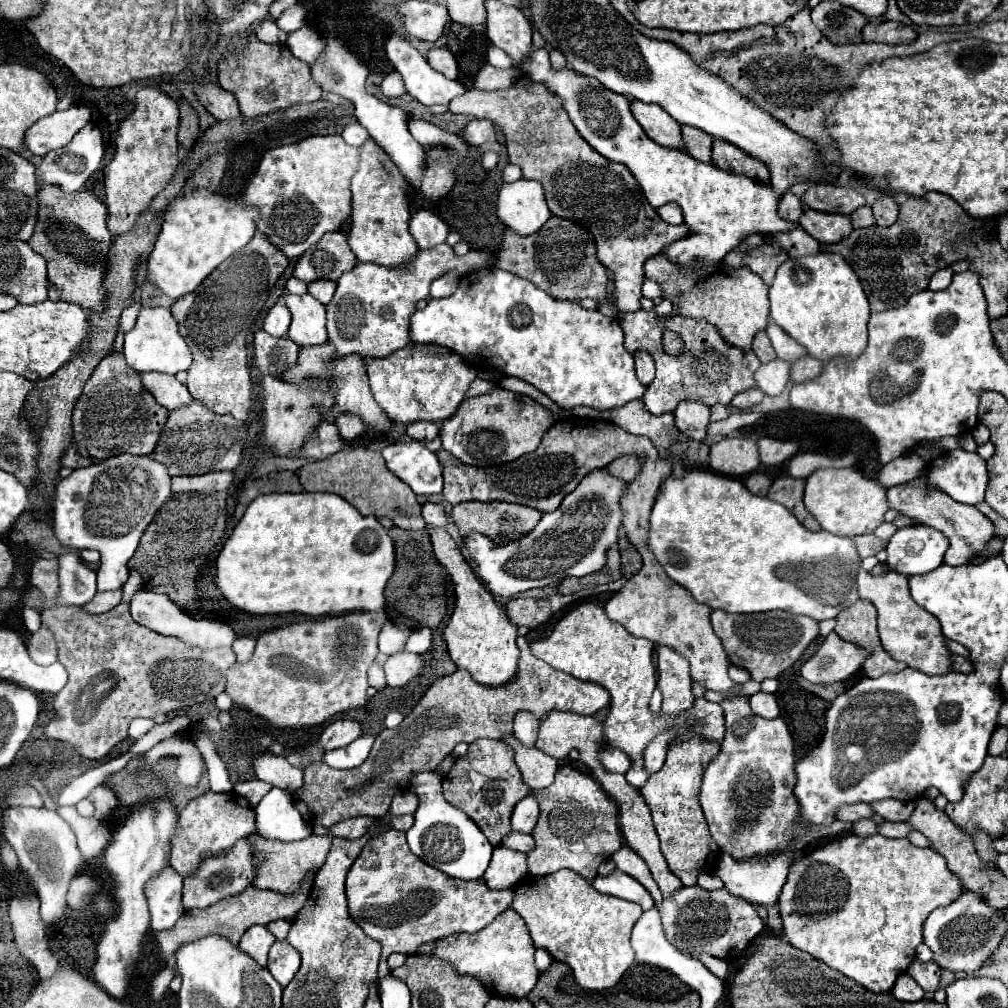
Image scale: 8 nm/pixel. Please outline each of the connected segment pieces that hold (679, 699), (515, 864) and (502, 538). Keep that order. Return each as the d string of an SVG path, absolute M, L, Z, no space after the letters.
M658 647L658 687L664 697L664 715L676 715L692 707L694 695L688 661L670 647Z
M496 847L492 863L484 873L484 883L490 889L508 889L508 887L514 887L526 873L528 871L526 871L524 853Z
M466 501L458 503L452 509L452 519L458 525L462 537L468 535L468 531L484 531L484 535L492 535L498 543L506 543L508 539L520 539L520 535L526 535L532 525L540 521L540 511L524 505L514 505L514 503L504 503L504 501Z

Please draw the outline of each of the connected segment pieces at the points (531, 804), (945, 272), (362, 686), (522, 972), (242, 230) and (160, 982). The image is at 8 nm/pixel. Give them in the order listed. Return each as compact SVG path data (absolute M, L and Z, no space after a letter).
M528 795L526 799L522 799L512 813L512 829L520 831L520 833L530 833L538 821L540 809L538 809L538 801L534 795Z
M948 267L948 269L940 269L940 271L936 271L934 275L932 275L932 279L930 279L930 289L946 289L948 285L950 285L950 279L952 279L952 275L954 275L954 271Z
M354 611L324 619L308 619L268 631L258 639L250 661L234 663L228 669L226 693L232 697L234 705L252 711L278 729L314 727L328 721L336 713L362 707L368 701L366 671L378 655L378 633L382 623L382 615Z
M506 909L488 927L480 929L474 935L452 933L440 939L440 943L436 943L436 947L432 949L432 955L448 961L458 973L480 979L480 983L492 995L526 997L540 977L540 971L534 965L534 951L536 949L524 919L516 911Z
M192 191L192 195L180 195L180 197L172 203L172 207L168 207L166 219L164 219L164 225L162 225L162 233L158 235L156 247L154 247L154 251L152 251L150 257L148 257L148 281L154 283L156 287L160 287L160 289L162 289L166 295L170 295L172 299L180 299L180 297L192 293L222 261L226 261L230 255L234 255L236 251L240 251L240 249L254 237L254 233L256 233L256 207L248 207L248 205L244 203L244 199L230 199L230 197L226 197L226 195L218 193L218 191L216 191L216 195L208 195L206 191Z
M162 969L158 975L155 975L151 981L151 995L155 1000L161 999L164 993L169 989L170 981L174 979L172 969Z

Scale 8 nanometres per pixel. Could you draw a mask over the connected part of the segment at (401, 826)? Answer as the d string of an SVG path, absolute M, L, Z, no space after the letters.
M398 815L390 819L390 829L398 829L398 831L408 831L414 825L414 817L412 815Z

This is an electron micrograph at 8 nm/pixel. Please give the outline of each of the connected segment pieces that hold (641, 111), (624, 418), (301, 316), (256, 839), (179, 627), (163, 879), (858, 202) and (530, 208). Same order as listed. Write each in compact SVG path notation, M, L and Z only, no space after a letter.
M632 101L630 109L632 109L632 115L636 117L636 121L644 127L646 135L652 141L656 141L658 145L664 145L664 147L686 151L684 141L682 141L680 123L674 117L670 117L660 105Z
M632 401L626 403L620 409L610 409L610 411L596 411L588 407L576 407L572 409L574 415L580 417L594 417L594 419L606 419L622 427L624 431L636 433L636 435L646 435L654 441L654 446L658 449L660 455L666 455L666 451L674 443L674 415L664 413L664 415L652 415L644 409L644 403Z
M310 293L306 295L284 295L284 303L290 307L292 323L288 337L300 347L322 345L328 341L326 335L326 307L314 299Z
M250 835L250 841L254 843L256 849L256 859L258 859L258 875L254 885L258 889L272 889L280 891L284 895L296 895L302 889L302 883L310 871L318 871L324 865L324 859L328 855L328 847L332 843L330 837L320 837L320 835L310 835L300 841L268 841L260 839L260 835Z
M140 589L134 597L132 597L132 605L130 605L130 611L132 611L132 617L156 631L156 633L162 633L162 635L174 635L174 637L180 637L182 641L194 645L194 647L200 647L200 649L216 649L216 647L230 647L232 641L236 639L236 633L232 631L232 627L228 627L226 623L220 623L220 621L210 621L210 619L192 619L188 613L184 613L176 603L170 601L168 595L158 595L158 593L152 593L152 591L144 591Z
M170 867L148 883L148 901L152 915L152 929L164 931L172 927L182 915L182 879Z
M816 183L812 185L802 201L816 211L824 211L824 213L842 213L842 215L850 215L852 211L856 211L858 207L866 205L866 199L862 193L858 193L852 187L840 187L840 185L832 185L832 183Z
M526 179L502 185L496 201L496 215L506 229L518 235L536 233L552 217L542 185Z

